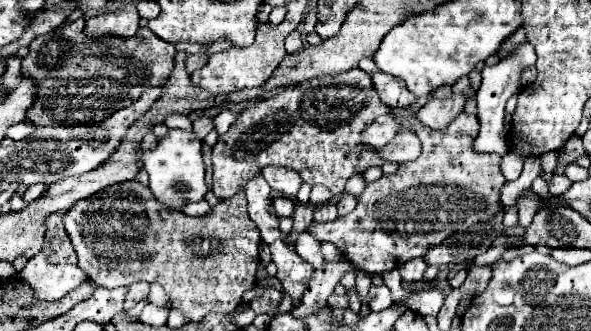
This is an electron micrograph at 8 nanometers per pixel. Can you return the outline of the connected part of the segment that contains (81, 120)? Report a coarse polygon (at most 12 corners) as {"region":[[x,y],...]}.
{"region":[[64,22],[30,44],[36,126],[98,124],[162,86],[174,46],[148,26]]}

